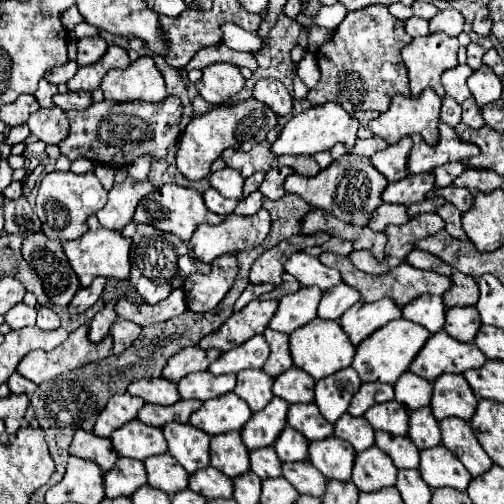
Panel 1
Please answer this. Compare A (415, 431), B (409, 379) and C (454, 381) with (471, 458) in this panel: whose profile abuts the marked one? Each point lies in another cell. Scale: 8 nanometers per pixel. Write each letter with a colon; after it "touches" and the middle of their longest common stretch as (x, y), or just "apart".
A: touches (440, 432)
B: apart
C: touches (455, 416)

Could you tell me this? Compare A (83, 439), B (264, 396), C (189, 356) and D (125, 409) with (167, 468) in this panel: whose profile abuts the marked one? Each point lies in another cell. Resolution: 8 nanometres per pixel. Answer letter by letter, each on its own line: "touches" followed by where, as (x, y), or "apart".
A: apart
B: apart
C: apart
D: apart

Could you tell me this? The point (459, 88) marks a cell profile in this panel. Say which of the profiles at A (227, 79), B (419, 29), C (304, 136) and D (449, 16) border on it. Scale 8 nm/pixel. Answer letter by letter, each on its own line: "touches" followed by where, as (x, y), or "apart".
A: apart
B: apart
C: apart
D: apart

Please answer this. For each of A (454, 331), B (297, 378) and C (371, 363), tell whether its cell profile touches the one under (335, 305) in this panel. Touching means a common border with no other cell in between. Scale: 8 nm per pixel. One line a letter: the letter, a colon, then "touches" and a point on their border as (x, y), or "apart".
A: apart
B: apart
C: apart

